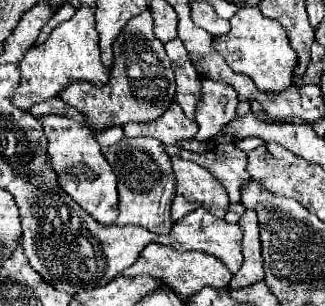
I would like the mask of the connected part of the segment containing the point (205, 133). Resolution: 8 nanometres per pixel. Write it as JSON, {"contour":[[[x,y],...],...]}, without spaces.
{"contour":[[[203,78],[195,116],[199,124],[197,140],[213,140],[235,118],[237,104],[237,92],[229,84]]]}

